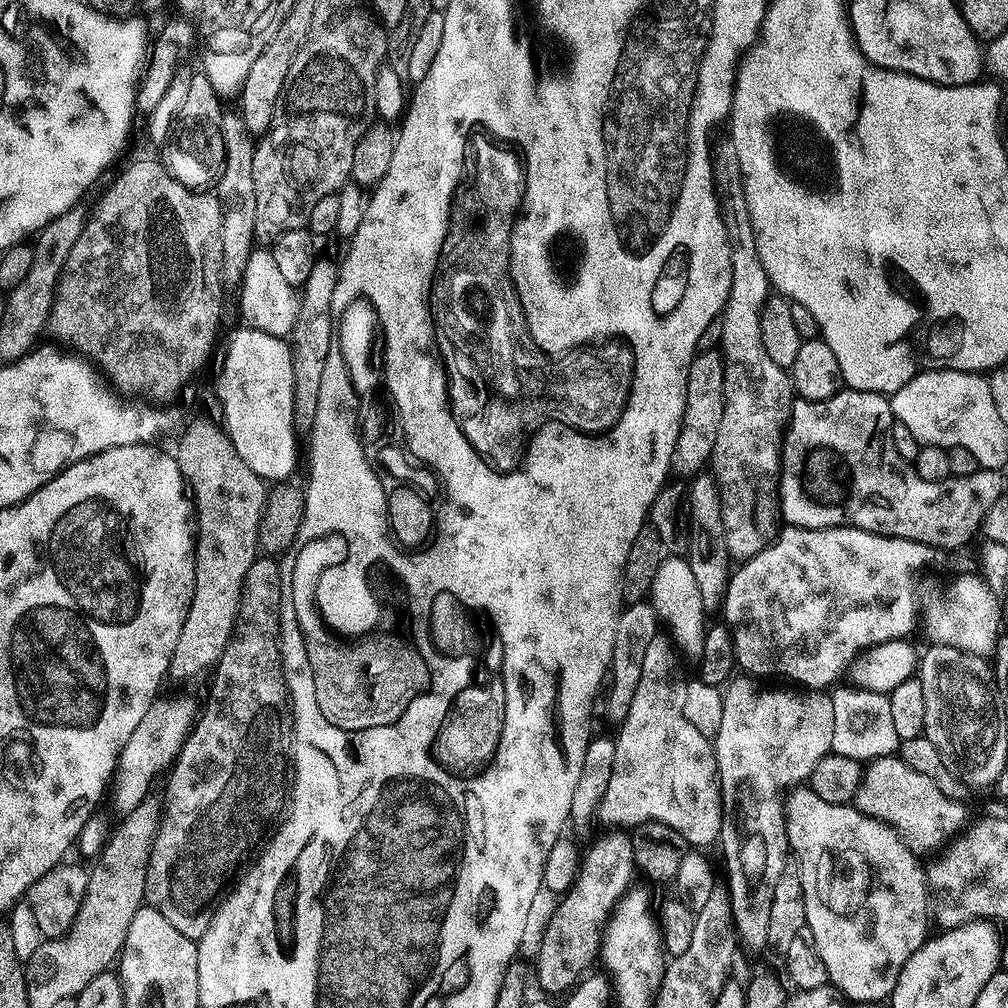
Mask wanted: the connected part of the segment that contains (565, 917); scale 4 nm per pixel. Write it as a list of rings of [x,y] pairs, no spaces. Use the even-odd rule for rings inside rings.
[[[614,832],[609,840],[592,847],[585,853],[573,885],[563,896],[554,912],[551,914],[546,928],[542,934],[536,956],[536,976],[539,986],[550,994],[565,993],[569,991],[586,969],[599,957],[600,945],[603,943],[603,929],[616,905],[623,899],[625,892],[629,891],[632,874],[634,875],[633,843],[622,832]]]

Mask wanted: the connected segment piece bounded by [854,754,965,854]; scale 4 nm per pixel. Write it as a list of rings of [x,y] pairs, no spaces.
[[[893,754],[891,756],[880,756],[876,760],[871,761],[871,763],[869,763],[867,767],[863,769],[863,776],[855,794],[854,806],[862,814],[866,814],[875,820],[880,820],[884,824],[888,824],[896,832],[897,836],[901,836],[903,838],[904,845],[907,846],[909,850],[917,854],[923,854],[923,852],[930,851],[931,848],[938,847],[939,844],[943,844],[943,846],[947,845],[949,841],[951,841],[953,837],[955,837],[957,833],[959,833],[961,829],[965,827],[963,806],[960,805],[958,801],[951,800],[951,798],[948,797],[947,794],[935,784],[936,782],[937,781],[933,779],[933,777],[927,776],[926,774],[920,774],[918,770],[910,770],[910,766],[906,766],[906,762],[900,759],[899,755]]]

